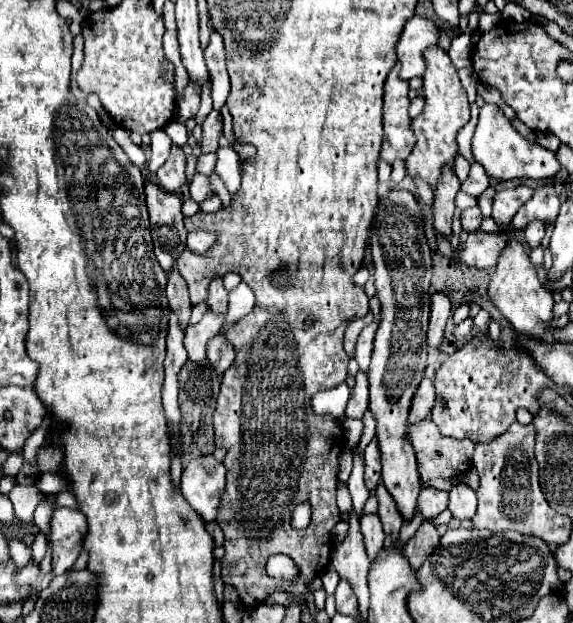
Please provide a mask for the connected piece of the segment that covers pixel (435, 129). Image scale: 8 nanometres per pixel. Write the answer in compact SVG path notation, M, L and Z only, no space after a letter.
M429 46L423 52L425 58L425 74L423 74L423 88L421 96L425 98L423 112L411 122L411 128L417 136L417 142L413 146L413 152L405 160L409 174L419 174L423 180L427 180L431 186L435 186L441 166L453 164L453 158L457 154L455 136L457 132L469 122L469 102L467 94L459 82L457 70L451 64L449 54L441 46Z

